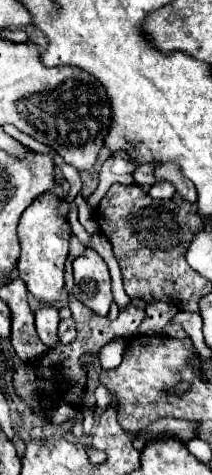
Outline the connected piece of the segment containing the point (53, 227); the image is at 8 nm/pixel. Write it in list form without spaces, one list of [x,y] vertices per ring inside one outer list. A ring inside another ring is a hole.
[[[47,192],[41,194],[21,216],[17,226],[17,236],[21,242],[21,258],[17,264],[19,278],[25,282],[27,290],[43,304],[55,304],[63,288],[63,266],[69,254],[71,226],[67,218],[59,212],[61,198]]]

